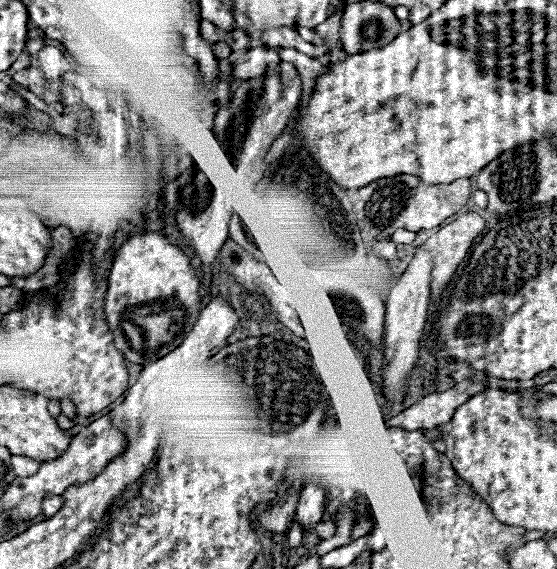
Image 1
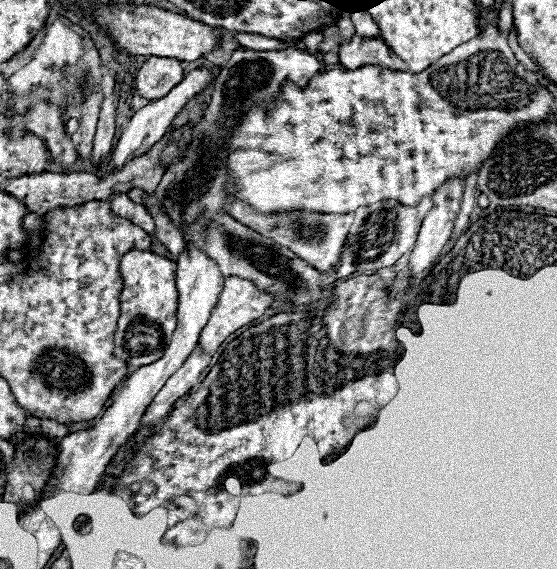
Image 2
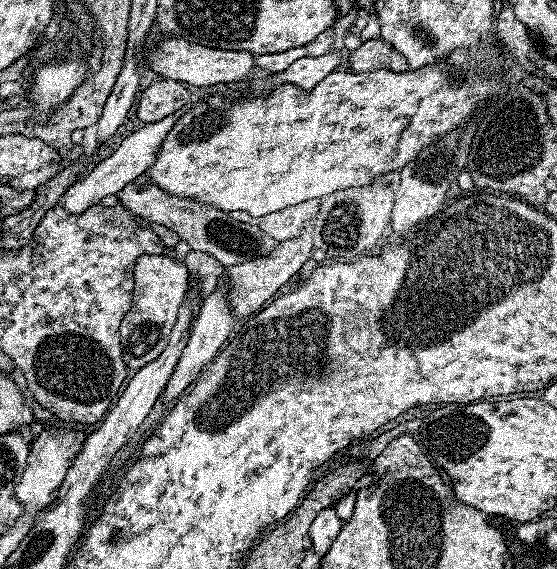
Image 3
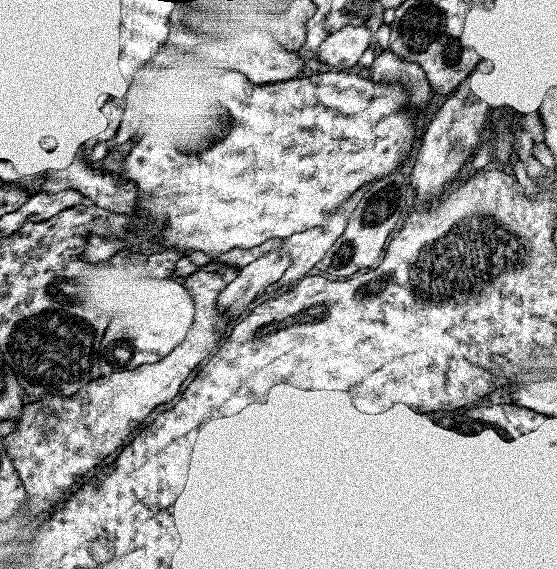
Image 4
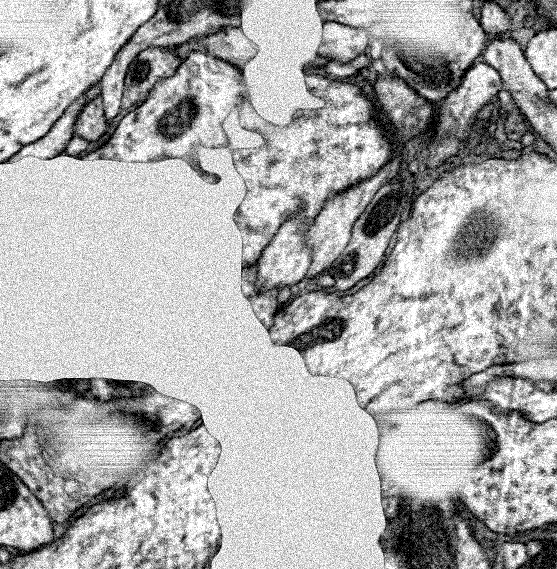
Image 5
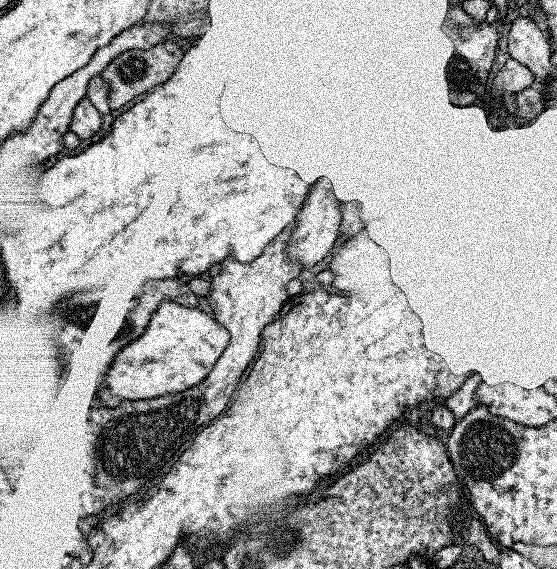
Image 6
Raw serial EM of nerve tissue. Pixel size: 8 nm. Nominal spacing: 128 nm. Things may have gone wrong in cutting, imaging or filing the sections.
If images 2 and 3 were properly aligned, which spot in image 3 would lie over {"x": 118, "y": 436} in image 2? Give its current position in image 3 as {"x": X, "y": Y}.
{"x": 126, "y": 438}

